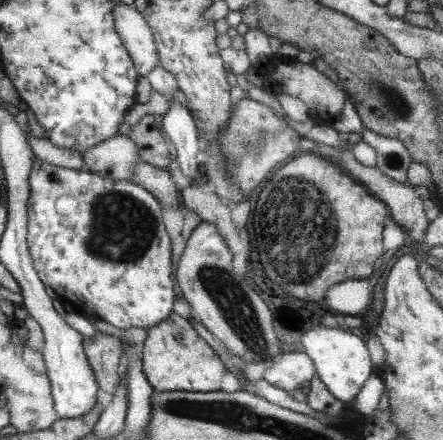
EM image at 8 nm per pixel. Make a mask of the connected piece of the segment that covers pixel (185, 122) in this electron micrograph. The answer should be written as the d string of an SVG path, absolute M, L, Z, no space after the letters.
M177 100L170 102L167 112L158 117L161 130L171 140L175 147L176 162L180 174L189 180L197 179L197 160L195 154L201 150L199 134L186 106L182 106Z

